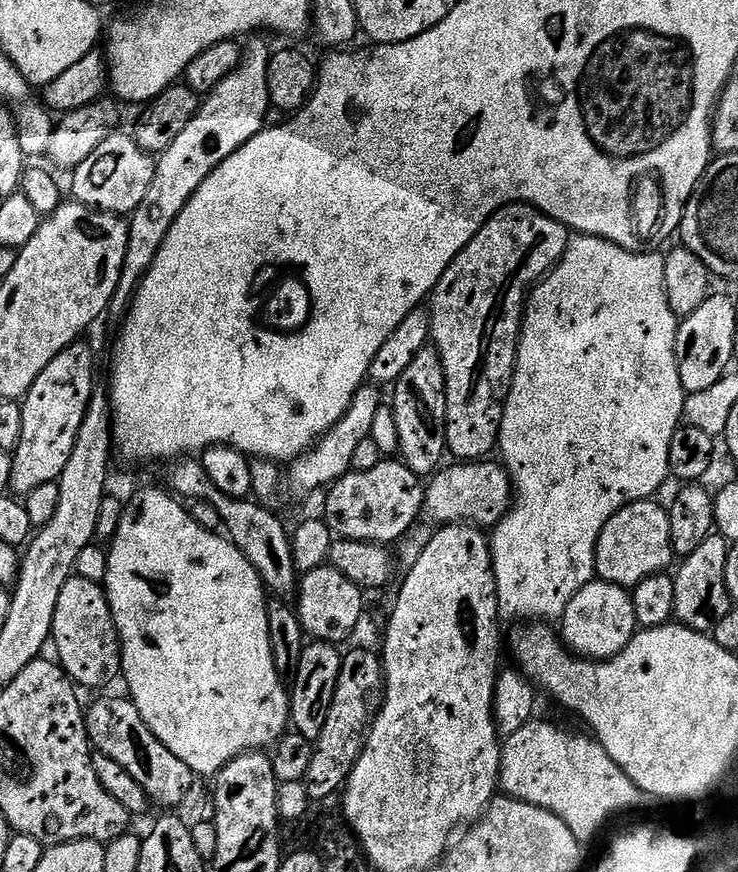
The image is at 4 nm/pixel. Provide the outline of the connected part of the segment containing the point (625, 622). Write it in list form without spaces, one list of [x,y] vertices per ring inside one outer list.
[[[597,578],[574,594],[576,604],[566,606],[568,612],[568,640],[580,648],[580,652],[616,652],[628,639],[628,632],[636,636],[638,623],[635,602],[631,591],[617,582]]]

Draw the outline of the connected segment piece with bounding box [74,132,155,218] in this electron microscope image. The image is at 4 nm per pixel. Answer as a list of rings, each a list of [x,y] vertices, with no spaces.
[[[126,132],[120,133],[124,134],[109,133],[108,141],[104,146],[107,158],[93,163],[92,170],[95,171],[89,176],[78,177],[74,188],[75,197],[84,196],[90,204],[103,205],[104,214],[115,209],[116,218],[119,217],[121,208],[131,208],[133,212],[136,212],[145,203],[145,196],[155,174],[153,157],[140,149],[135,137]]]

